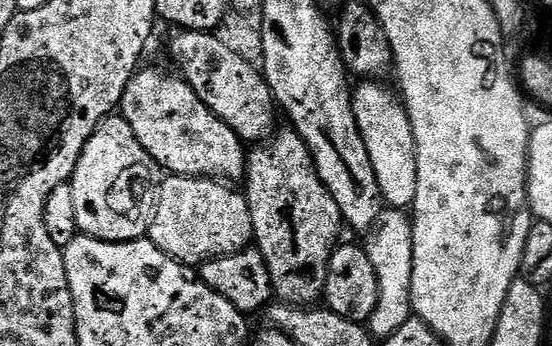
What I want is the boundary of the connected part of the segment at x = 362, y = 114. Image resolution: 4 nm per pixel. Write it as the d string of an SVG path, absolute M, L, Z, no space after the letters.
M364 80L352 92L352 107L356 123L360 129L362 140L366 144L366 152L370 156L370 164L374 168L376 183L380 189L380 197L398 209L407 211L416 201L416 145L413 142L412 125L408 114L404 111L403 101L379 81Z

